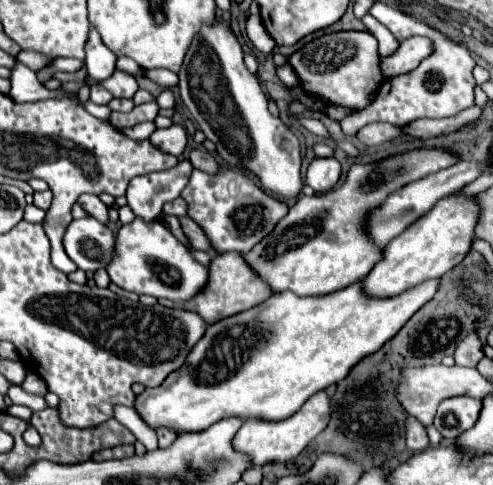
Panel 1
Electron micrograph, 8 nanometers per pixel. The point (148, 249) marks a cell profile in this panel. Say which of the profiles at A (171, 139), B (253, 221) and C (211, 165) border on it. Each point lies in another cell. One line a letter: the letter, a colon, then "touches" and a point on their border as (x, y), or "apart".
A: apart
B: apart
C: apart

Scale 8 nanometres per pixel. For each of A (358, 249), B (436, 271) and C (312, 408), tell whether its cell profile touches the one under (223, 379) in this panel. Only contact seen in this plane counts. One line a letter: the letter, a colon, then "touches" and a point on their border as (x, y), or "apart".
A: touches (318, 295)
B: touches (394, 295)
C: touches (290, 415)

